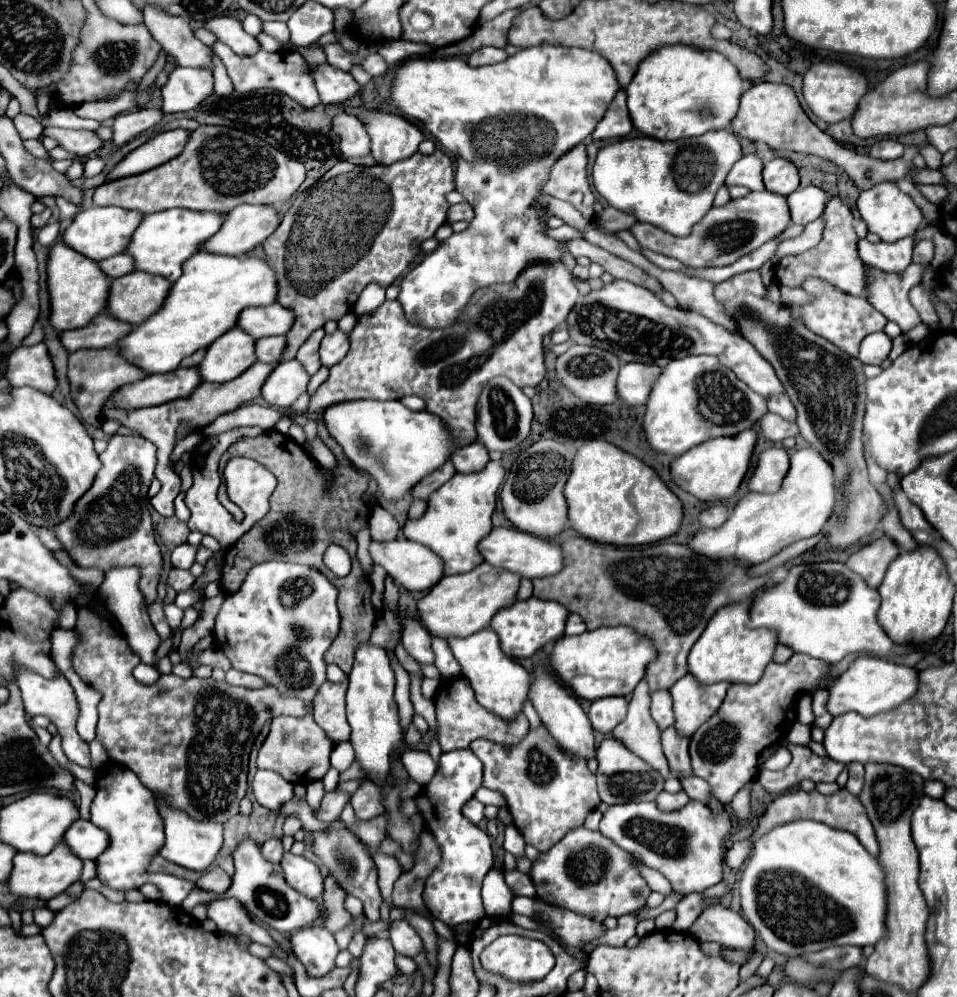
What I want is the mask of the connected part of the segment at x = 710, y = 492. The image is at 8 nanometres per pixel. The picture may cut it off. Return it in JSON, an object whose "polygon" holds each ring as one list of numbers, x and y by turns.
{"polygon":[[742,431,732,439,710,439,708,443,700,443,700,447,692,447,684,455,676,457,670,463,670,475,678,487,682,487,684,491,688,491,690,495,704,503,728,499,736,493,740,481,748,471,754,443,756,443,754,431]]}

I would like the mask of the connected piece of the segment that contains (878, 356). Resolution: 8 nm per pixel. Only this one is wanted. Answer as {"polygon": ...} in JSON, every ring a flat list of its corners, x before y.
{"polygon":[[884,331,872,333,872,335,868,335,868,337,862,341,858,359,860,359,862,363,880,365,880,363,888,357,890,349,892,349,892,337,888,337]]}

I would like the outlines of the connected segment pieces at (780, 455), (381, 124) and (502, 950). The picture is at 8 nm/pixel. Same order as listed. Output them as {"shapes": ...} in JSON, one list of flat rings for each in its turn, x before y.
{"shapes":[[[770,447,758,455,748,489,756,493,776,493,788,471,788,451,782,447]],[[368,109,358,119,370,135,370,155,376,159,376,165,388,167,412,157,424,139,422,131,414,123,394,113]],[[504,935,482,953,482,965,510,981,532,981,542,979,554,967,554,955,542,941]]]}

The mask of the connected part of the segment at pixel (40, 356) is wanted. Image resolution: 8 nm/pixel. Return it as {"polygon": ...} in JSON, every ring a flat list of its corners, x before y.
{"polygon":[[44,343,34,347,18,347,6,359,6,373,10,387,34,387,44,393,52,393,56,387,54,367]]}

